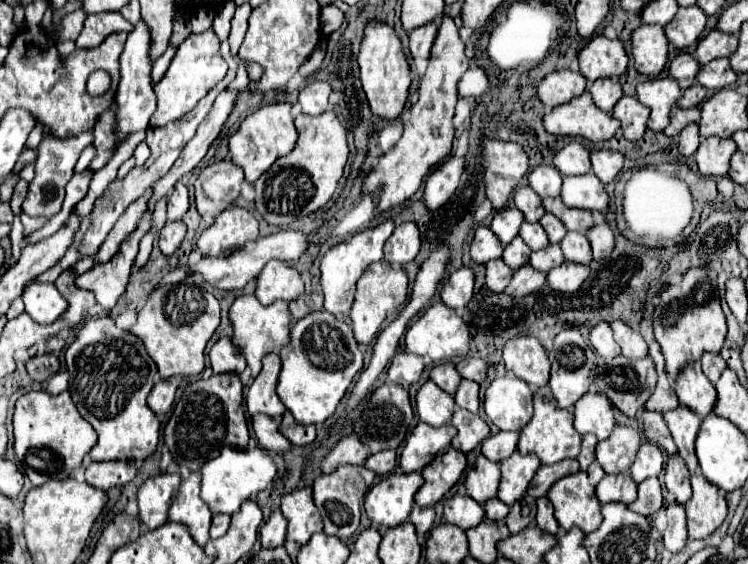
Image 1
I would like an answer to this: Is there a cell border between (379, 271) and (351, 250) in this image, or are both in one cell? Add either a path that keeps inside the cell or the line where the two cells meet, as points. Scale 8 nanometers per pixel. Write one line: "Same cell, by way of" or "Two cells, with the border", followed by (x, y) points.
Two cells, with the border (347, 318), (354, 301), (356, 286), (360, 276), (362, 276), (370, 264), (383, 259)

